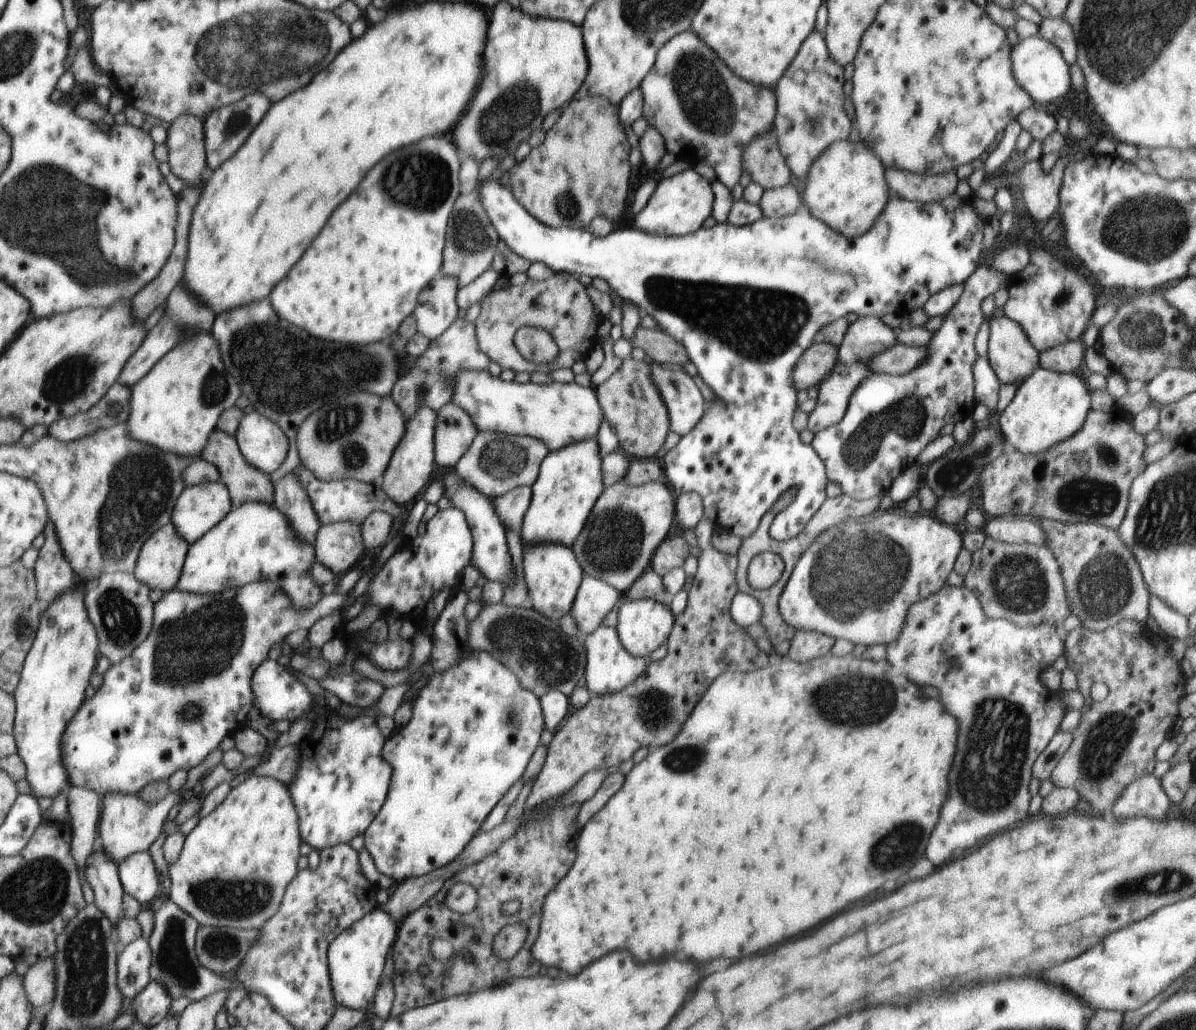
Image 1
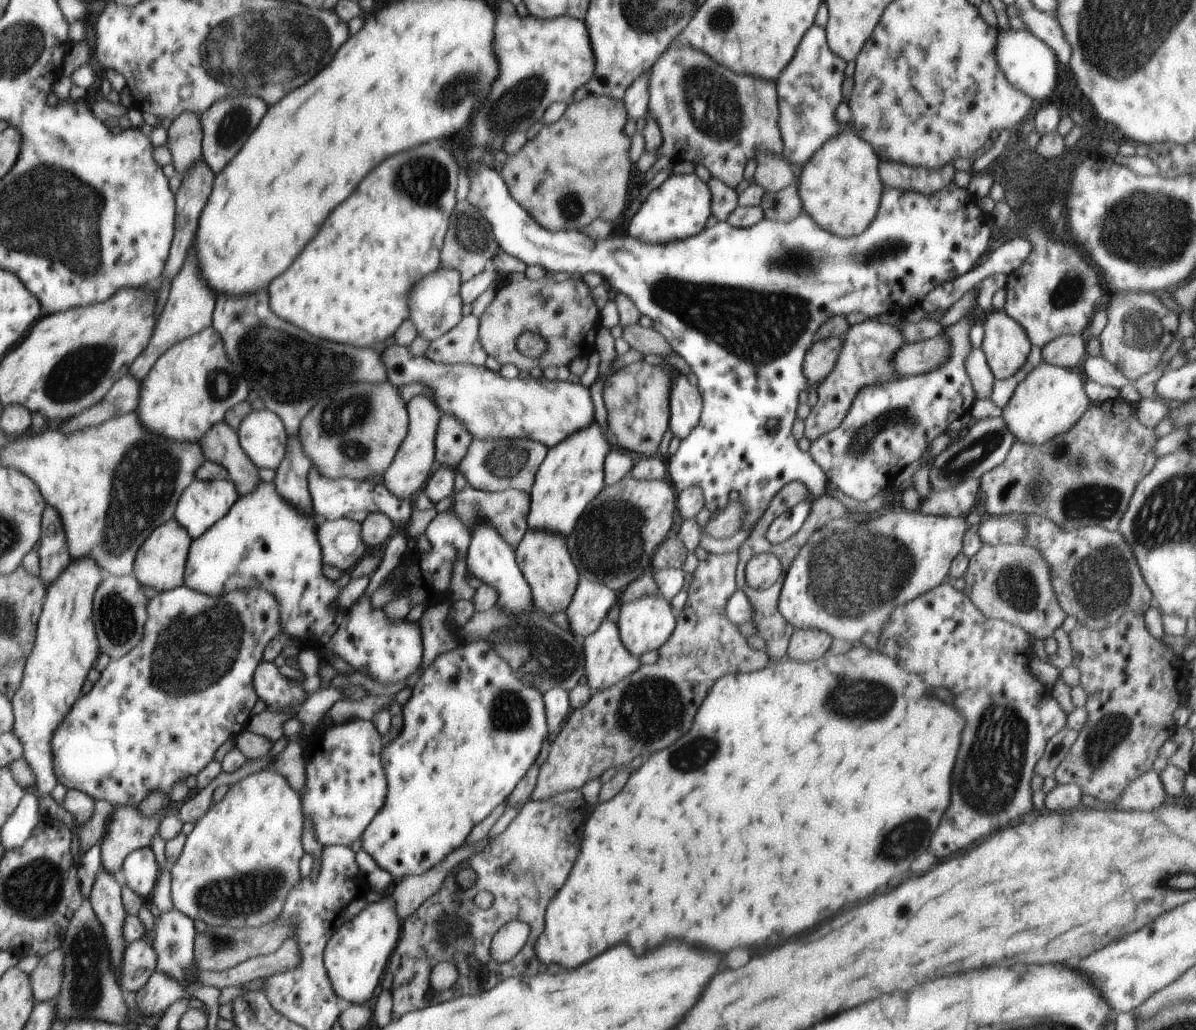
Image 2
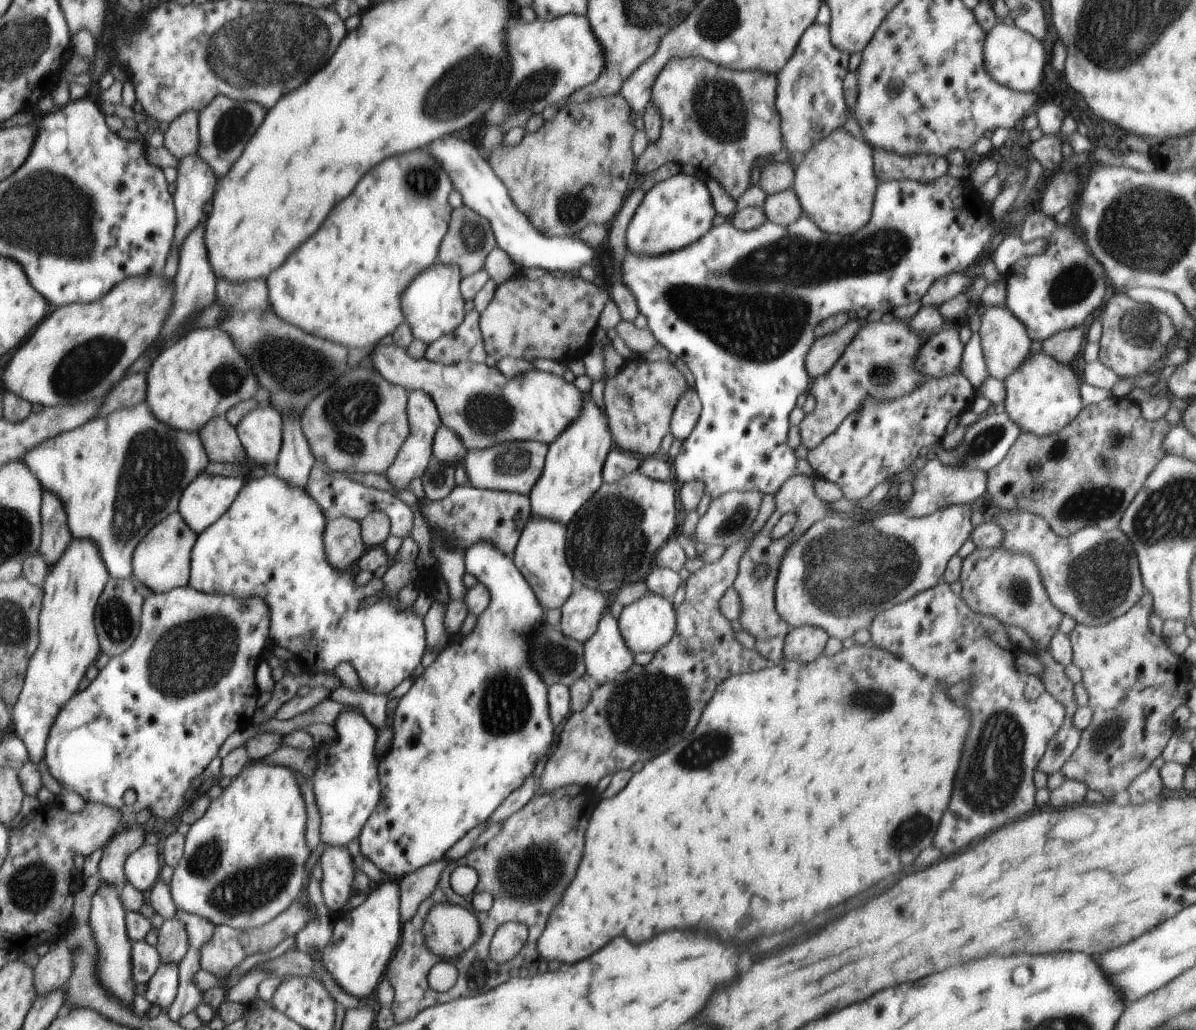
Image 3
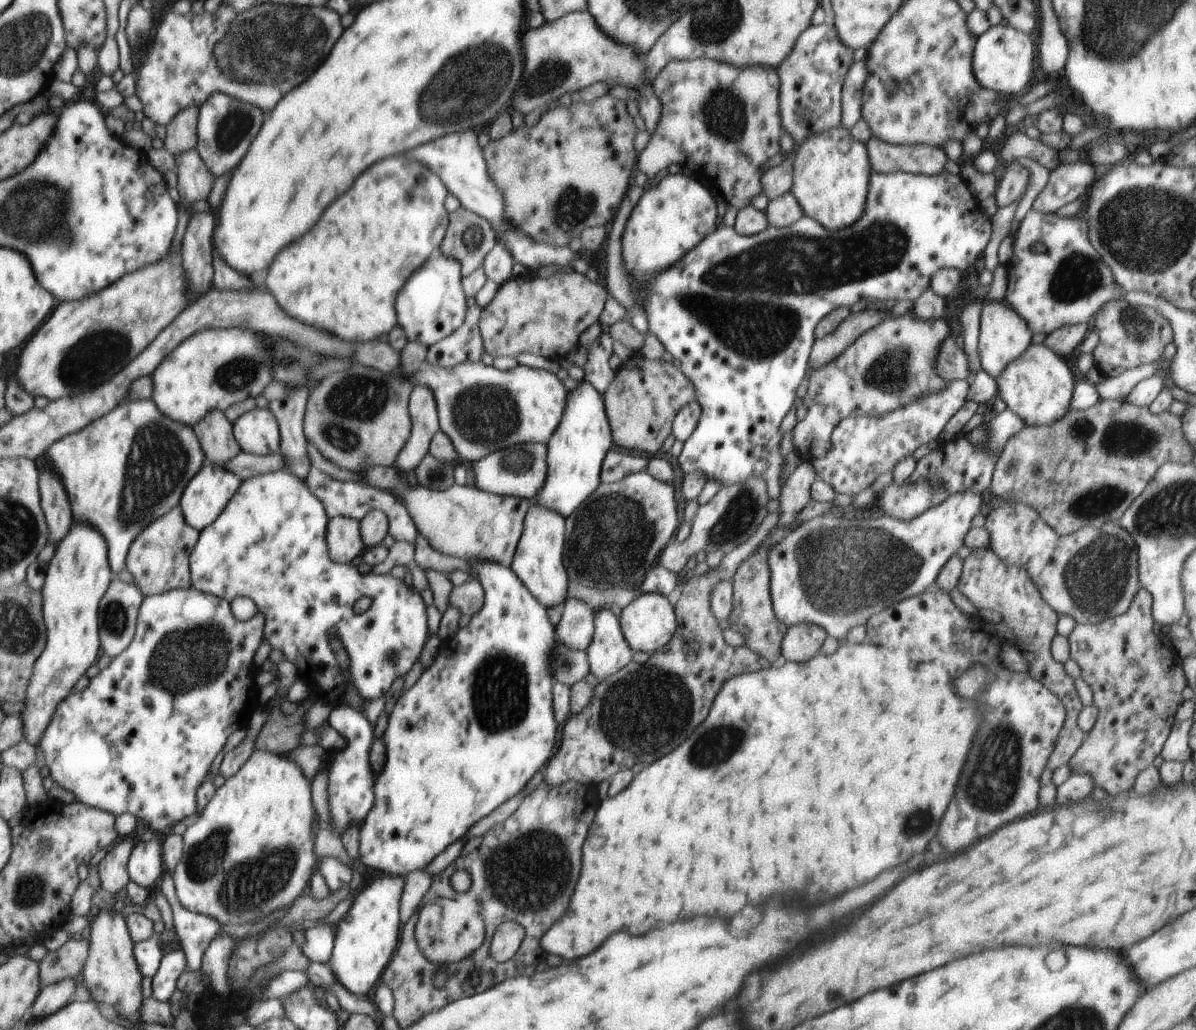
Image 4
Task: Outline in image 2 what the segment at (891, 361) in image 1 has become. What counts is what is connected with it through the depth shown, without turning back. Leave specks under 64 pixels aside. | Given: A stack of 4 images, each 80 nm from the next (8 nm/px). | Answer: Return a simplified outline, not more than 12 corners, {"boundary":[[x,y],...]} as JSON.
{"boundary":[[949,338],[906,343],[894,355],[902,377],[929,373],[951,358]]}

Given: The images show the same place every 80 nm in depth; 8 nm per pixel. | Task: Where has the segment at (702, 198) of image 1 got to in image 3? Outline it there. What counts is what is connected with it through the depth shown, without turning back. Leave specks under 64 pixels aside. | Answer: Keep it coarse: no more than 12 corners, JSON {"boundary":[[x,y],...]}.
{"boundary":[[705,182],[656,183],[627,227],[636,256],[690,246],[716,216]]}

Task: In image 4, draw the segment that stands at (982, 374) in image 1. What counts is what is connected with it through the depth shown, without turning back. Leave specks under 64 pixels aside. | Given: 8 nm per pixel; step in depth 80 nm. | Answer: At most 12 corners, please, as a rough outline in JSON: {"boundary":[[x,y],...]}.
{"boundary":[[983,299],[961,308],[964,354],[972,377],[982,366],[978,353]]}

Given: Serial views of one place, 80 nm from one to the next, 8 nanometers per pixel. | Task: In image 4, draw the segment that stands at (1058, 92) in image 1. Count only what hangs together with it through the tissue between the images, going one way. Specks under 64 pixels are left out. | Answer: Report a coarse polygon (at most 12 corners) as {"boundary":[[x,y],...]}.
{"boundary":[[992,26],[974,48],[982,88],[1017,95],[1034,84],[1036,45]]}

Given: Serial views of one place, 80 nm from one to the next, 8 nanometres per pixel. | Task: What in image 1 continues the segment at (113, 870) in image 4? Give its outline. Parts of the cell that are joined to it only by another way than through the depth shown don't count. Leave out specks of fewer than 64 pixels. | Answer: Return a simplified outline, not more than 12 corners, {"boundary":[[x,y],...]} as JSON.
{"boundary":[[224,752],[188,770],[179,791],[156,804],[139,794],[108,792],[98,829],[103,850],[119,864],[149,851],[172,806]]}

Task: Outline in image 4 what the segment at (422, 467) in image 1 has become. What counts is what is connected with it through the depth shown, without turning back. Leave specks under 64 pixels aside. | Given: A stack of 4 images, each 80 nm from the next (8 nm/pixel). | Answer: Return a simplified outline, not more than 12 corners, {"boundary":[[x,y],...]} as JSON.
{"boundary":[[412,390],[411,434],[393,467],[416,470],[440,430],[432,392]]}

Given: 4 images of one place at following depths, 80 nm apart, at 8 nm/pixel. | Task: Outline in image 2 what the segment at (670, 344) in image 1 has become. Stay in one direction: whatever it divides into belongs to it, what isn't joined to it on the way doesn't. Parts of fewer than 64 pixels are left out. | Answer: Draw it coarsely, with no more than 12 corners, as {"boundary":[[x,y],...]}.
{"boundary":[[623,327],[630,348],[665,360],[673,348],[654,327]]}

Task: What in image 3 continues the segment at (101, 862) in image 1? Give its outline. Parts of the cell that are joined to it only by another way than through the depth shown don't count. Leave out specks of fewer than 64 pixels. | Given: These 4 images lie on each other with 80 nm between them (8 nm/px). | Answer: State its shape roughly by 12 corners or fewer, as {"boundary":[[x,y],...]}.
{"boundary":[[116,886],[92,896],[99,949],[96,976],[116,1000],[133,1004],[131,938]]}

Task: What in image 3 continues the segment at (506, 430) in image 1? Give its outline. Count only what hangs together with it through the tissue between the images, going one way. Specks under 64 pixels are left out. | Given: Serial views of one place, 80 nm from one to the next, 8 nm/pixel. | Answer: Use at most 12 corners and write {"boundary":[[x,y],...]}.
{"boundary":[[378,343],[387,382],[426,392],[466,451],[552,444],[582,394],[554,374],[510,378]]}

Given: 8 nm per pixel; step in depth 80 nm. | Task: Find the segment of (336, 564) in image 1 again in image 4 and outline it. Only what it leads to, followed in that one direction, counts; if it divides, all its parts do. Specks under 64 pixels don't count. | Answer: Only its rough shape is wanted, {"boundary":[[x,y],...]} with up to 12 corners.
{"boundary":[[330,519],[325,540],[334,564],[365,549],[360,521]]}

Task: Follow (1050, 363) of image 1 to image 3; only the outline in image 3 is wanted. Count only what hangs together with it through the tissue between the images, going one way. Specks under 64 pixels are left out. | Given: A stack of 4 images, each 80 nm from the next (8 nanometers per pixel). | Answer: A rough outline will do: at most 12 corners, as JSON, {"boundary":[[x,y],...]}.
{"boundary":[[1084,328],[1064,330],[1043,342],[1043,352],[1064,366],[1084,351]]}

